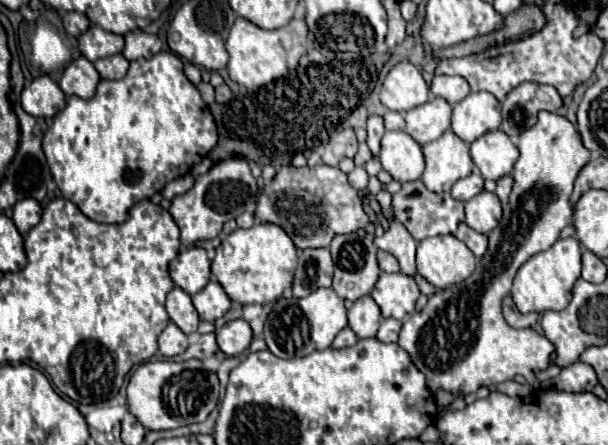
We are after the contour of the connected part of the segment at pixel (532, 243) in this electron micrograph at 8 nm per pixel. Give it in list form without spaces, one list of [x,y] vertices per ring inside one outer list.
[[[540,112],[536,126],[528,128],[520,134],[518,150],[520,150],[520,158],[512,172],[516,184],[512,188],[512,194],[510,194],[508,206],[504,208],[504,216],[502,216],[500,224],[488,234],[488,238],[490,238],[488,252],[484,258],[478,260],[474,274],[468,280],[430,296],[428,304],[424,306],[424,310],[420,314],[412,314],[404,320],[398,344],[412,356],[418,370],[426,374],[430,390],[444,388],[456,396],[466,396],[466,394],[474,394],[482,386],[492,388],[500,382],[512,380],[518,374],[524,378],[532,378],[536,374],[536,370],[546,370],[552,364],[554,344],[550,344],[550,340],[546,340],[546,336],[534,332],[532,328],[516,330],[516,328],[508,326],[502,316],[500,302],[510,292],[512,280],[514,280],[518,268],[530,256],[548,250],[558,240],[560,230],[570,224],[572,204],[568,198],[572,194],[572,184],[574,184],[578,172],[590,160],[590,152],[582,146],[576,126],[572,122],[568,122],[564,116],[558,116],[552,112]]]

